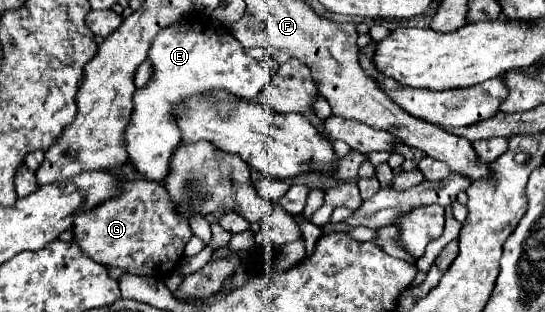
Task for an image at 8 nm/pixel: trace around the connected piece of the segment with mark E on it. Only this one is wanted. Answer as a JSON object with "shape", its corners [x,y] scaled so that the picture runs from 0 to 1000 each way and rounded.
{"shape":[[[372,58],[372,77],[350,77],[350,96],[336,96],[332,77],[317,77],[306,96],[292,103],[277,160],[273,160],[273,192],[281,199],[284,237],[281,237],[281,256],[273,263],[270,282],[259,282],[248,295],[248,314],[244,314],[248,353],[244,353],[240,391],[237,391],[233,423],[229,423],[237,513],[248,532],[248,545],[273,577],[295,577],[306,558],[306,526],[310,526],[314,487],[325,462],[332,462],[332,429],[328,429],[328,410],[321,404],[321,378],[317,378],[317,346],[325,346],[328,327],[336,327],[350,301],[387,308],[398,288],[413,288],[435,314],[461,321],[497,256],[494,231],[472,192],[450,179],[446,147],[439,147],[439,135],[428,122],[428,109],[417,90],[391,83],[383,71],[383,58]]]}

